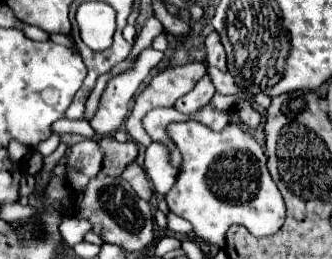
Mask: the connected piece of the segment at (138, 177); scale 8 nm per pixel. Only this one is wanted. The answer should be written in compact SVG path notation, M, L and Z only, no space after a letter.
M129 163L127 169L123 171L123 179L127 179L127 181L131 183L131 187L135 189L135 193L137 193L141 199L149 201L149 197L153 195L153 187L151 187L149 177L147 177L147 173L145 173L143 167L139 167L137 163Z

